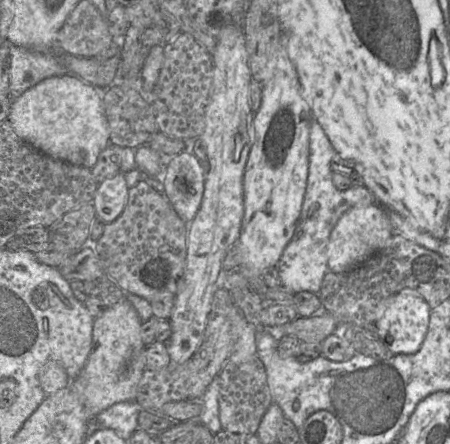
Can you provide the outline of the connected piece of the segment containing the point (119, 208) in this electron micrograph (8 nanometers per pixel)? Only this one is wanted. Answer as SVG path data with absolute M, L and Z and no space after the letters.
M122 172L99 183L92 201L96 216L105 224L116 220L127 204L128 190Z

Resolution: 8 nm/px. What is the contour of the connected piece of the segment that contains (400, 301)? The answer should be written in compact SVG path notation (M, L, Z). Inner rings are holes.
M403 289L388 299L383 315L375 322L379 339L391 354L416 353L427 334L431 308L423 297L412 289Z

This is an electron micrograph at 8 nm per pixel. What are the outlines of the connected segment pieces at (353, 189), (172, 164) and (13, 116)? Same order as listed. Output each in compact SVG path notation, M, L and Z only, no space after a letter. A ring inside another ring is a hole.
M313 119L309 136L308 177L300 217L296 223L293 236L284 248L276 266L281 285L290 289L293 293L308 291L317 294L319 292L323 277L328 271L327 246L329 237L337 221L343 213L352 207L361 207L377 202L374 195L365 186L351 185L346 190L339 190L334 186L332 181L333 171L331 169L331 159L335 153L334 147L324 129Z
M188 152L171 157L164 168L163 194L180 218L190 223L203 196L205 175L198 159Z
M71 73L46 78L13 99L7 120L17 135L37 151L51 158L91 169L100 152L110 144L101 90L104 89L98 89Z

